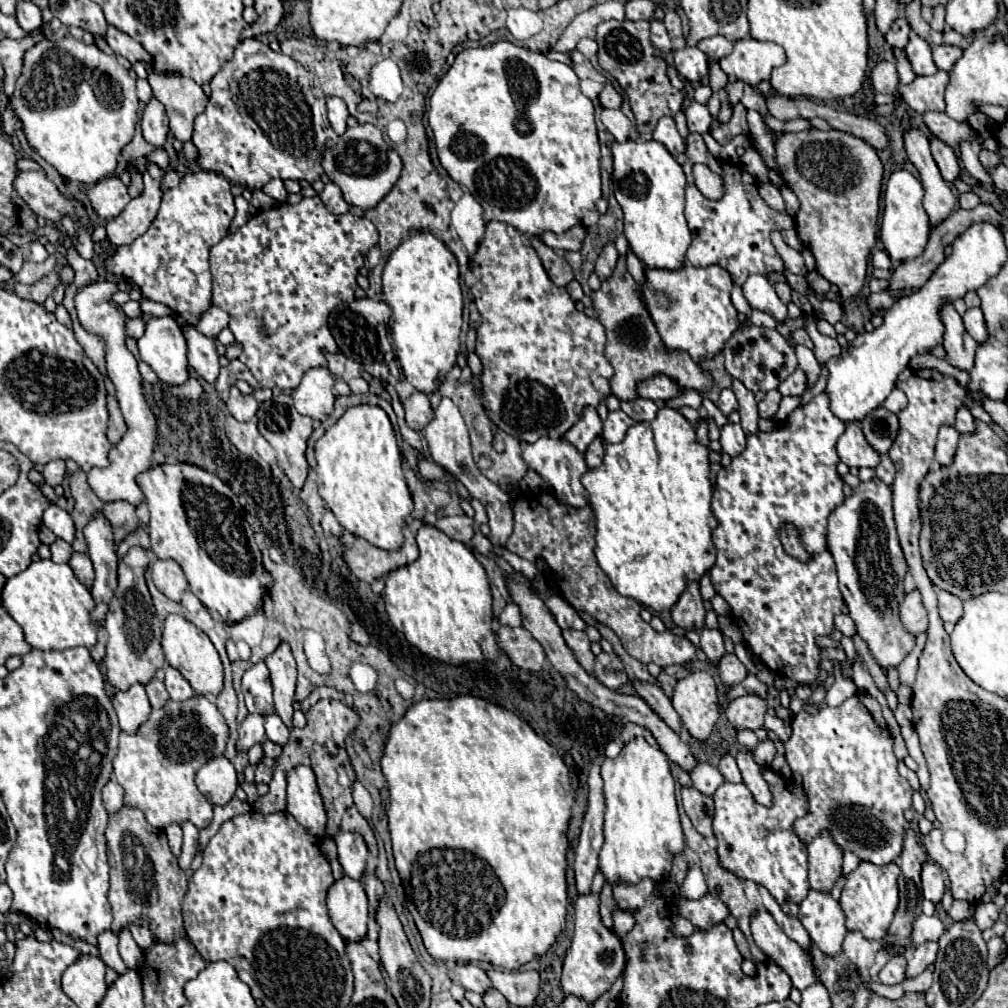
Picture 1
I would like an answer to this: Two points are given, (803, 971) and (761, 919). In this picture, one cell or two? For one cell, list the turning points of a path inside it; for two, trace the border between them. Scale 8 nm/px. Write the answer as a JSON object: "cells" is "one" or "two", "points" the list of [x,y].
{"cells":"one","points":[[800,966],[769,927]]}

